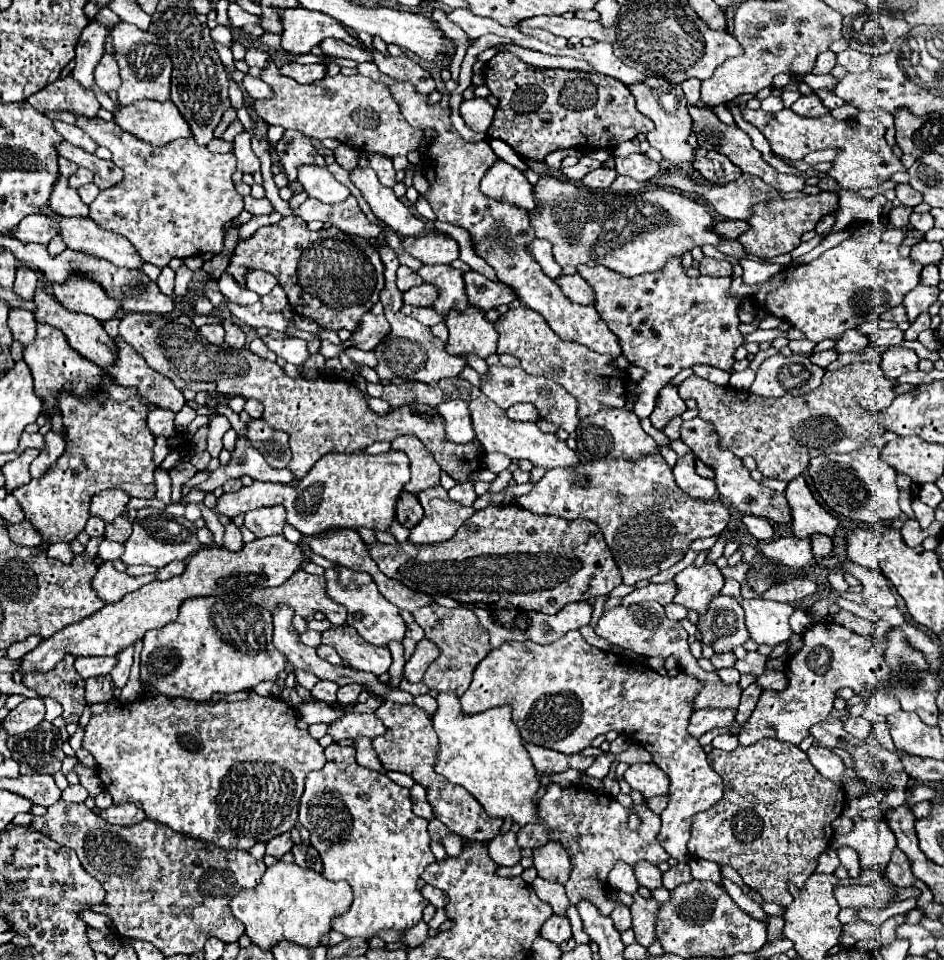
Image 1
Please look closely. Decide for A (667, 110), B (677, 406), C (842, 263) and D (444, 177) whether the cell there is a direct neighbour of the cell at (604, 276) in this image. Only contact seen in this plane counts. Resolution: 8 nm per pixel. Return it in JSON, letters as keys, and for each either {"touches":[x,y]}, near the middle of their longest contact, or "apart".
{"A":"apart","B":{"touches":[656,399]},"C":{"touches":[731,296]},"D":{"touches":[608,328]}}

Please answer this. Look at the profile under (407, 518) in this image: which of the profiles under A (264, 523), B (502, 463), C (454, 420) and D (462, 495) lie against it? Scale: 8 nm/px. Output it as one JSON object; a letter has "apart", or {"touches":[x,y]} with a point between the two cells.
{"A":"apart","B":"apart","C":"apart","D":"apart"}

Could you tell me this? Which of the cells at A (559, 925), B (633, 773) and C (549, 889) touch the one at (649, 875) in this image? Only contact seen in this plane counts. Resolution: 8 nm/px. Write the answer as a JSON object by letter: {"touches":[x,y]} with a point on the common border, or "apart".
{"A":"apart","B":"apart","C":"apart"}

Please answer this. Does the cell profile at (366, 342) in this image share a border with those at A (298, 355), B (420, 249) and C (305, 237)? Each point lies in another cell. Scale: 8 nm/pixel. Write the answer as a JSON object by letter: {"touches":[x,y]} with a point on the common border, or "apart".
{"A":"apart","B":"apart","C":{"touches":[360,320]}}

